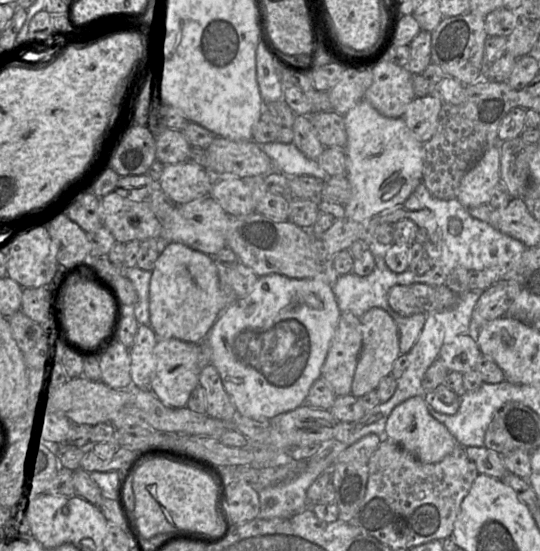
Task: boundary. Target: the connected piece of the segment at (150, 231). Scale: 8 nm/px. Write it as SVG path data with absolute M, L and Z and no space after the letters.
M115 191L100 198L100 217L103 226L117 242L123 244L159 238L162 232L162 222L155 216L148 201L132 201Z

